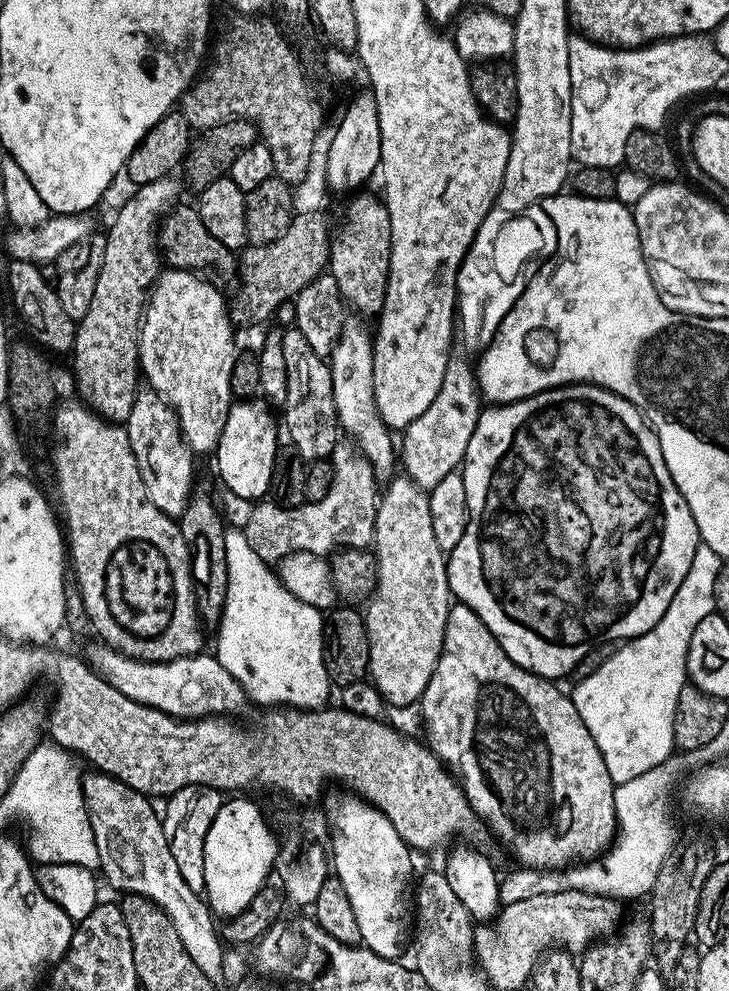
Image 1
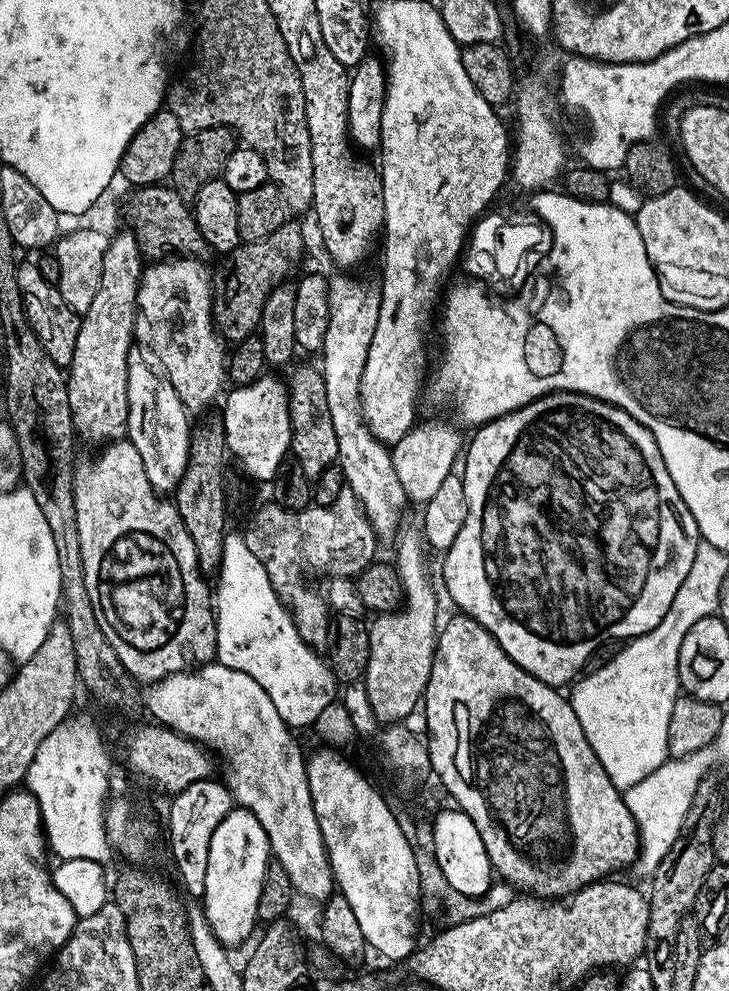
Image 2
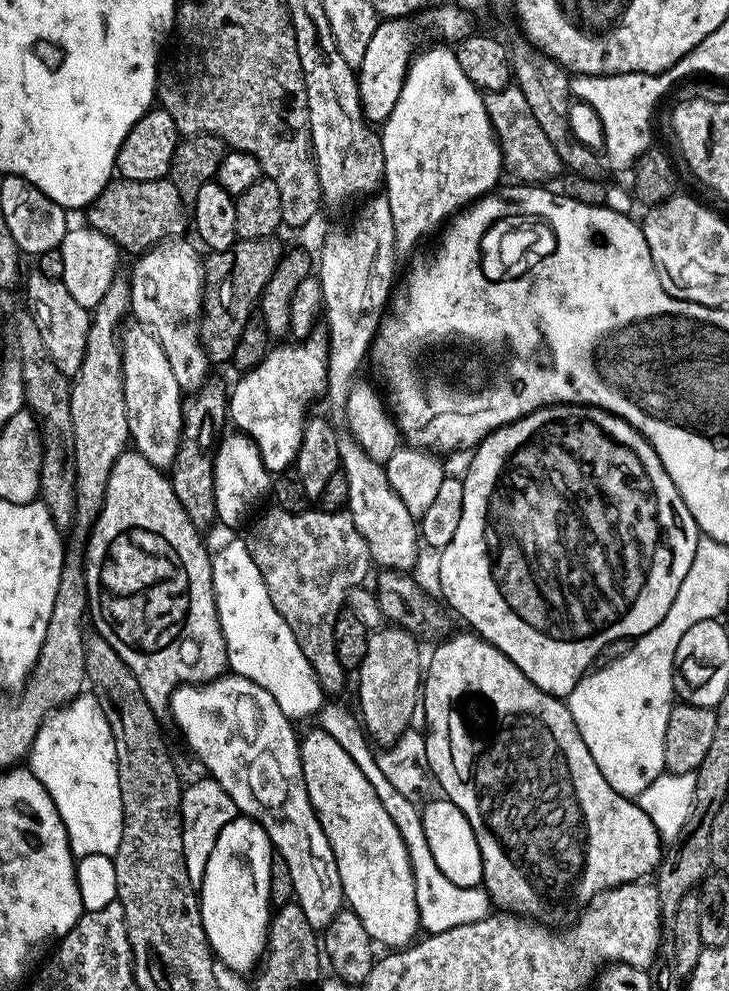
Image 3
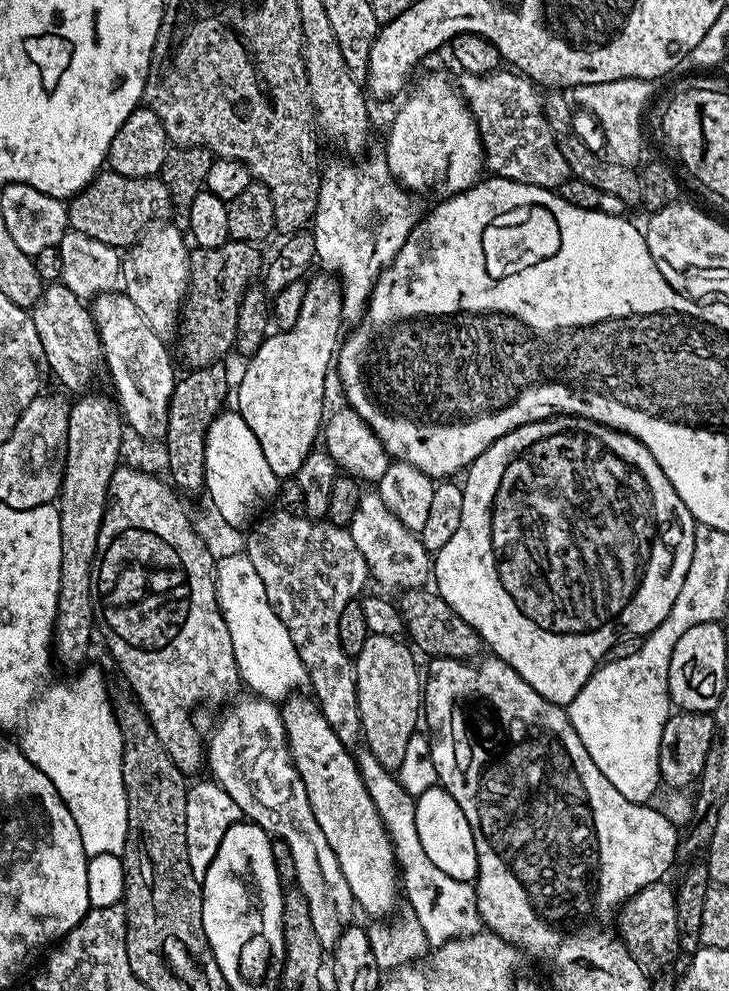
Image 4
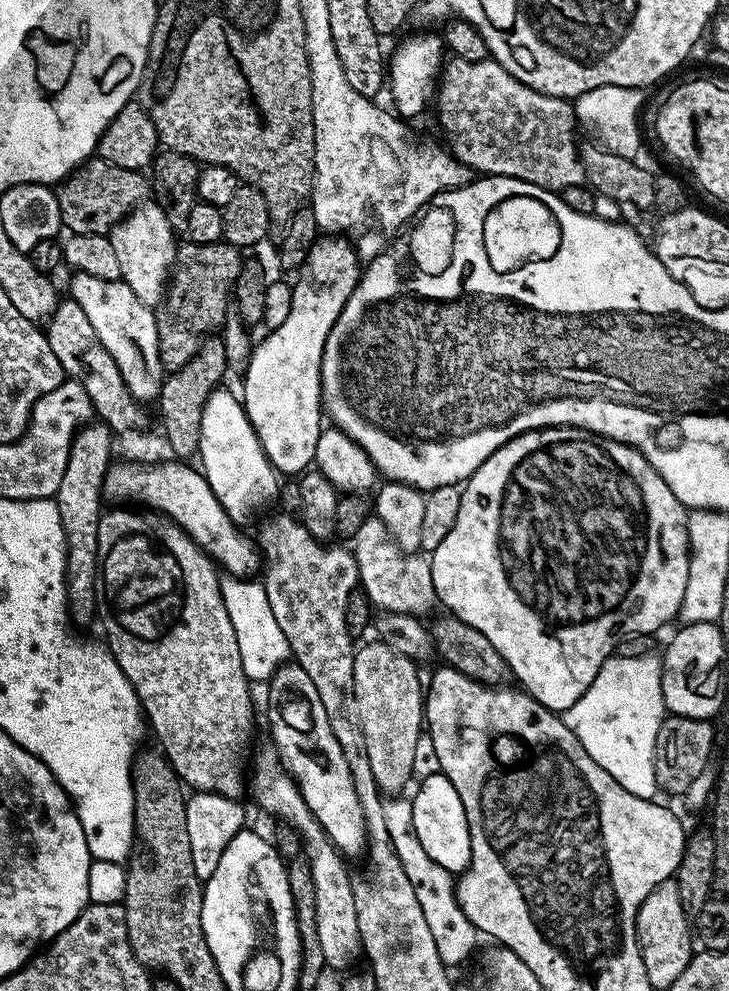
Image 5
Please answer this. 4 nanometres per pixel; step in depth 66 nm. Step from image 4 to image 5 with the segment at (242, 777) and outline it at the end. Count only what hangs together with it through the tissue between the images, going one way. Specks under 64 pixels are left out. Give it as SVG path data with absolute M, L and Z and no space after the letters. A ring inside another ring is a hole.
M267 746L257 754L260 765L256 773L250 776L250 792L256 795L260 808L264 812L273 812L287 827L299 832L303 837L303 851L306 863L314 878L314 899L318 910L318 942L322 942L322 954L325 965L331 968L348 968L356 959L361 959L360 931L358 930L358 910L354 906L353 877L348 877L345 857L337 852L314 814L306 806L300 793L300 787L288 775L278 759L275 747Z

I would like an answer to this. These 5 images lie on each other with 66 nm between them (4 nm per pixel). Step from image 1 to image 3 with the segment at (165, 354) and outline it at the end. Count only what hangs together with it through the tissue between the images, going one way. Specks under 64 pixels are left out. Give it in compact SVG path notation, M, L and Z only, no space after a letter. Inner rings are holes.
M169 238L149 248L139 257L140 260L130 271L132 286L131 315L143 324L152 337L162 346L162 354L166 354L170 362L170 370L174 370L174 379L181 390L195 390L209 379L210 361L200 345L200 309L204 306L204 266L201 253L196 253L197 245L188 238Z

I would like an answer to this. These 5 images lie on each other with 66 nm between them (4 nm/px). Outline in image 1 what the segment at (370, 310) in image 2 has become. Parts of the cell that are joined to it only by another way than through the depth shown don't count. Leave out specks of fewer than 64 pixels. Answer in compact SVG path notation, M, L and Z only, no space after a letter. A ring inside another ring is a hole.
M360 318L345 319L342 334L328 360L328 369L334 382L334 406L340 419L341 429L345 433L352 432L351 439L359 453L372 464L376 476L388 478L397 471L398 448L395 443L392 445L393 433L380 416L374 398L374 358L372 357L374 336L370 328L363 323L367 324Z

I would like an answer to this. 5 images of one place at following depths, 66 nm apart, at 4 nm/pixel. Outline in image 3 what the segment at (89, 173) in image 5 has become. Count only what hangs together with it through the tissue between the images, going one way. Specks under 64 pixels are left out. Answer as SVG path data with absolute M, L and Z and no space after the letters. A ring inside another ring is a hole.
M171 178L162 180L113 179L86 209L87 227L106 234L117 249L143 254L169 238L185 235L186 206L180 201L178 190Z

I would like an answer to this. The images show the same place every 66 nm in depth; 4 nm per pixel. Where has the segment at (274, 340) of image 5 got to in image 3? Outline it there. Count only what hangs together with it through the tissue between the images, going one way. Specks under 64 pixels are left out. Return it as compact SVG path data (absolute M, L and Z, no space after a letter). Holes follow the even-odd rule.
M313 331L295 346L288 344L273 347L258 366L243 373L240 381L231 385L228 398L231 427L233 424L237 433L249 436L256 444L269 474L282 473L295 465L304 422L310 415L308 403L325 391L328 382L328 338L323 331Z

